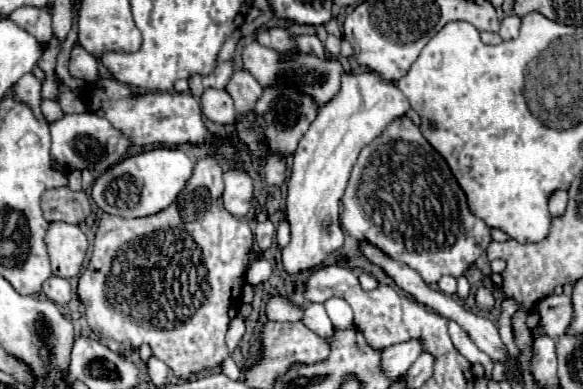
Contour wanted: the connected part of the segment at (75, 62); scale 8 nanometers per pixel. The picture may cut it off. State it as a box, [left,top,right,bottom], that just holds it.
[69,44,97,82]

